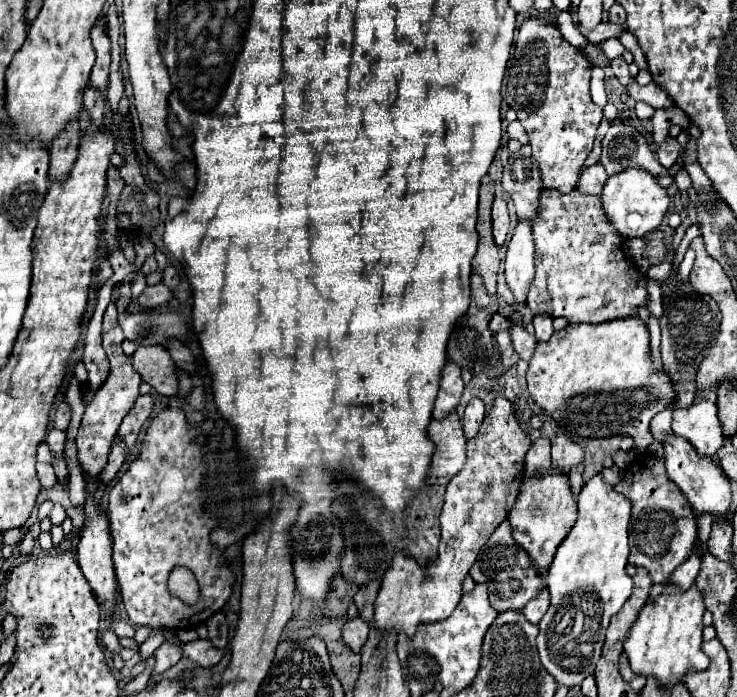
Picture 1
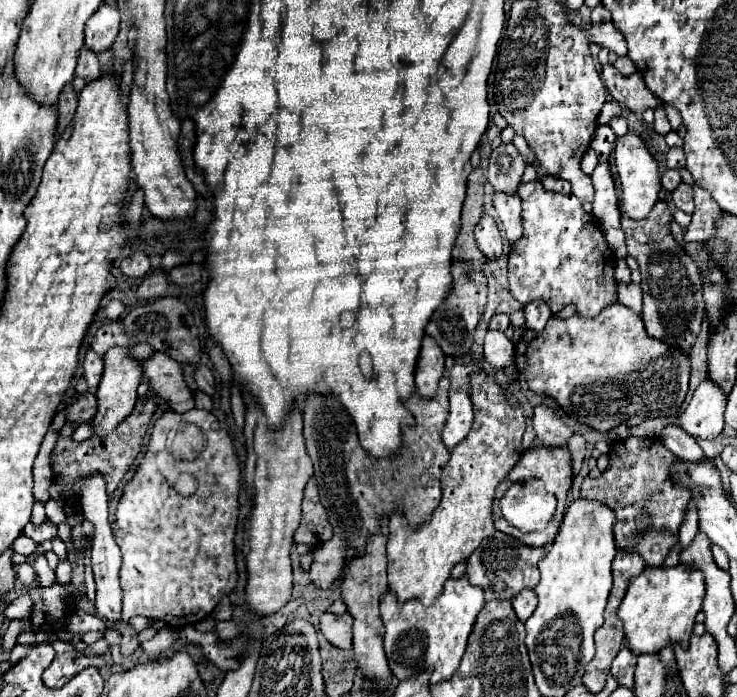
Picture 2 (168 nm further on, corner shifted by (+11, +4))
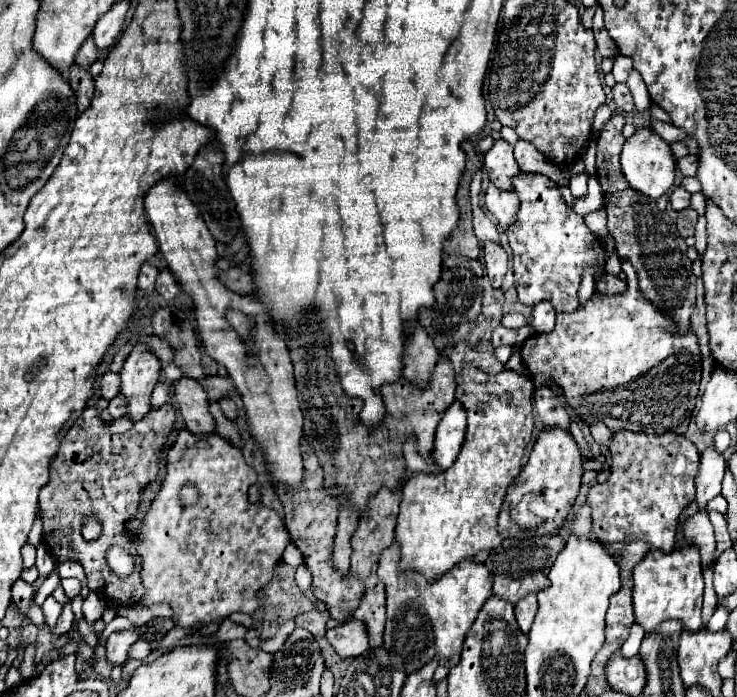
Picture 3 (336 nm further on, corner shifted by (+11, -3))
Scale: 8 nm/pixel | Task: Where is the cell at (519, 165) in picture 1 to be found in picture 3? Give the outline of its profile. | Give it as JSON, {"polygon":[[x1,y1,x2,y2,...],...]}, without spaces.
{"polygon":[[497,140,493,148,485,154,485,168,497,188,511,190,513,178,519,174,519,164,513,156,513,146,509,146,505,140]]}

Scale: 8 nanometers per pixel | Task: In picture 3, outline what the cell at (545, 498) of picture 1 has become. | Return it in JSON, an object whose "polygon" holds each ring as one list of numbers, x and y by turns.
{"polygon":[[557,428,543,430,529,454,527,464,523,466,521,474,515,478,515,482,507,490,507,496,505,496,501,514,499,514,499,522,497,522,499,534,509,536,511,530,515,530,509,524,509,506,517,504,523,494,533,494,535,498,529,502,529,510,535,514,541,513,547,518,547,522,543,524,543,536,555,534,563,526,567,514,571,512,571,508,575,504,579,486,581,486,581,474,583,474,583,460,581,460,581,452,579,452,573,436,569,432,557,430]]}

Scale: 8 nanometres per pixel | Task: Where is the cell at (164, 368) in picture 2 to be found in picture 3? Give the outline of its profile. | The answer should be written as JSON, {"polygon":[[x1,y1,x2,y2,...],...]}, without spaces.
{"polygon":[[179,378,173,382,173,396,185,426,193,434,209,434,215,430,215,420,209,414,209,400,203,386,193,378]]}

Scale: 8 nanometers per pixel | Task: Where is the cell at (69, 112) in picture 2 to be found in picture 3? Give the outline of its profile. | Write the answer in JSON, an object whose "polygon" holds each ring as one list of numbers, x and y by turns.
{"polygon":[[77,64,69,68,67,80,69,80,69,84,71,84,71,88,73,88,75,96,77,96,77,112,83,112,89,106,91,98,93,98,93,86,95,86,95,82,93,82,89,70,79,68]]}

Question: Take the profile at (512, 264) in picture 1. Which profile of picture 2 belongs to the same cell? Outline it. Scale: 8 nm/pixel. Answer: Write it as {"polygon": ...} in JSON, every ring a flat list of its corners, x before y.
{"polygon":[[495,193,493,195,493,207,503,221,505,235,509,243,515,243,521,237,523,225,521,225,521,199,517,193,507,195,507,193]]}

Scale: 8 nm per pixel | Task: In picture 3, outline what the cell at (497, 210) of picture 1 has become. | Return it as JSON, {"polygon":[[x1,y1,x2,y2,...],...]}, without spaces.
{"polygon":[[491,240,483,242,483,262,493,286,501,288,503,276,507,272,507,252,503,250,503,246]]}

